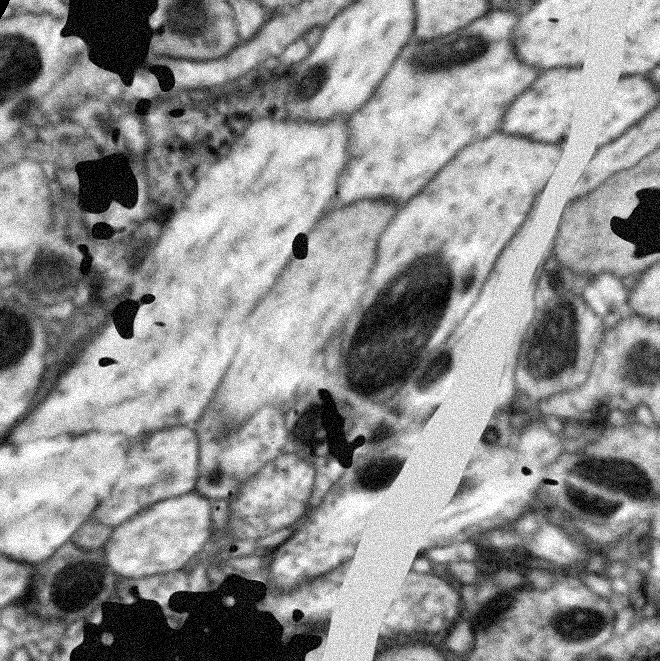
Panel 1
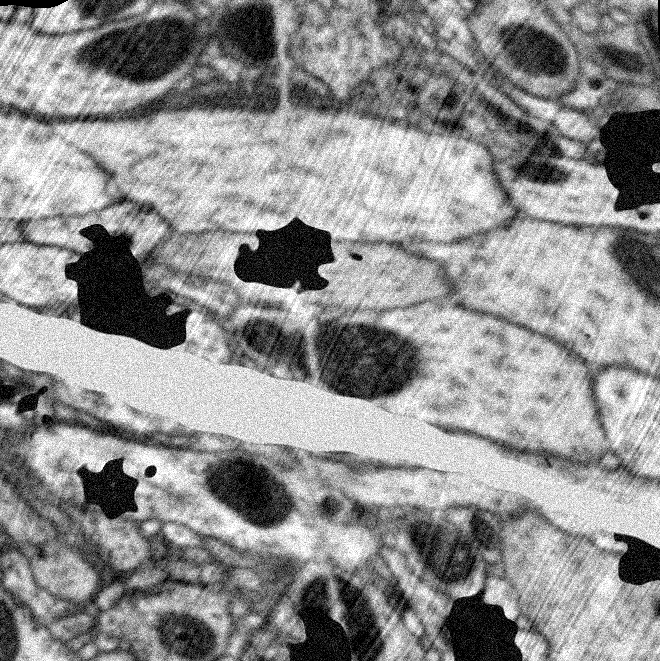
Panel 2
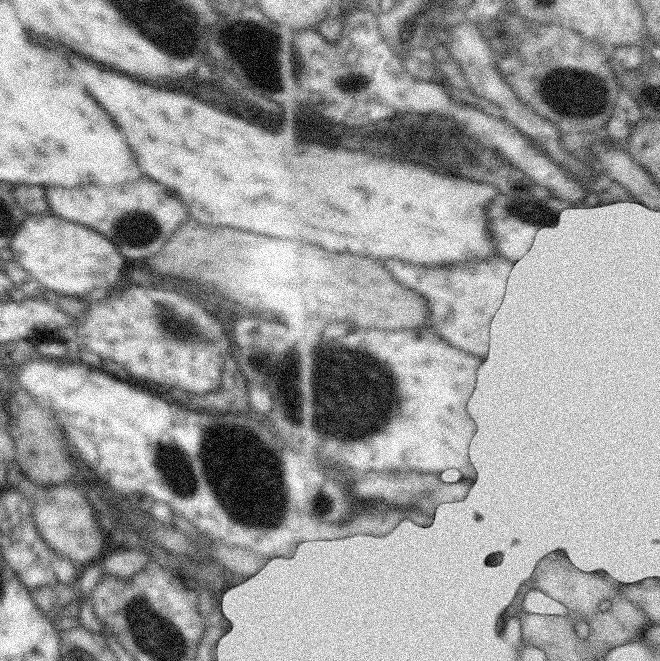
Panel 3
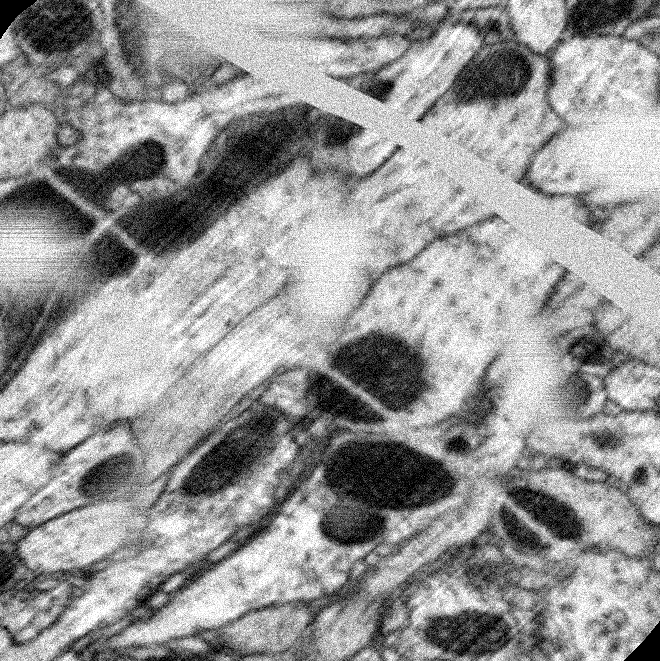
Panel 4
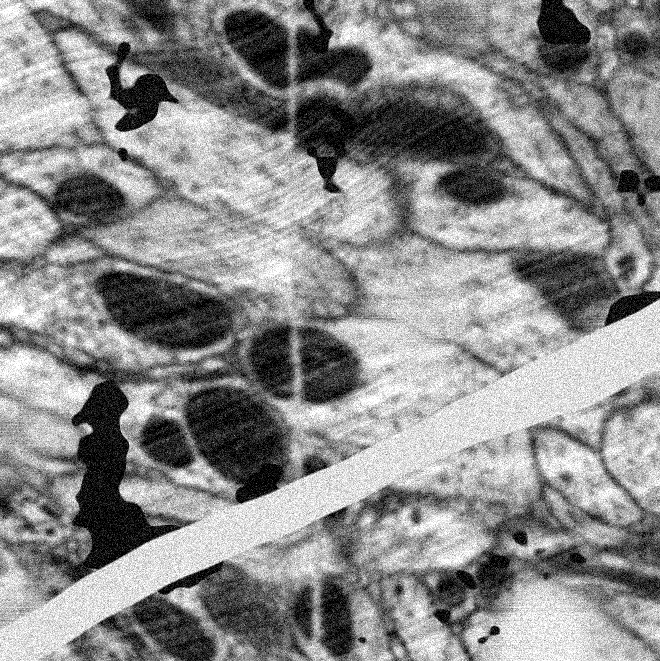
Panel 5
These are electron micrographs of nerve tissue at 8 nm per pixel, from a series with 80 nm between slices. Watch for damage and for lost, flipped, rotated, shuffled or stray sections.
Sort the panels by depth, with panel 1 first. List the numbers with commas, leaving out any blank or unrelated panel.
1, 2, 3, 4, 5

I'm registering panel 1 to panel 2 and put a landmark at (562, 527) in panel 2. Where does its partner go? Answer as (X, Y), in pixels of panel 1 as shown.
(593, 192)

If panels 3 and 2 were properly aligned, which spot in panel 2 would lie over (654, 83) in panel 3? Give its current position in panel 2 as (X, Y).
(611, 41)

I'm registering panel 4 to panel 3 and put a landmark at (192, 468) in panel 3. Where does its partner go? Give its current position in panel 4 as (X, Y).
(356, 511)

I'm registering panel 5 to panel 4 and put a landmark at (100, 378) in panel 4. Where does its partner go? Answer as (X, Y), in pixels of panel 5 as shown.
(200, 152)

